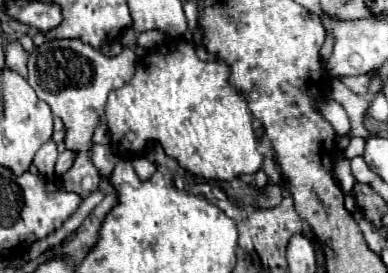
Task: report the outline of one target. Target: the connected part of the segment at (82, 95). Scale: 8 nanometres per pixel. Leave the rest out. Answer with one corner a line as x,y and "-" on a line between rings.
50,40
32,50
28,60
28,84
36,90
38,98
44,100
54,116
60,116
66,126
64,144
66,149
78,152
72,168
62,176
66,190
72,190
86,198
90,192
98,190
100,174
90,160
92,134
104,116
106,98
112,90
124,86
134,76
134,52
124,46
114,58
104,56
100,50
80,42
80,40

